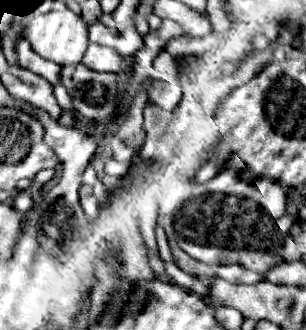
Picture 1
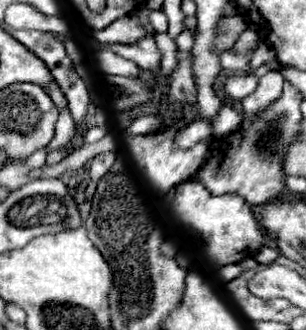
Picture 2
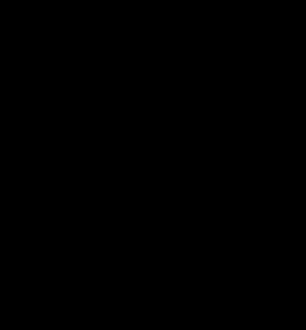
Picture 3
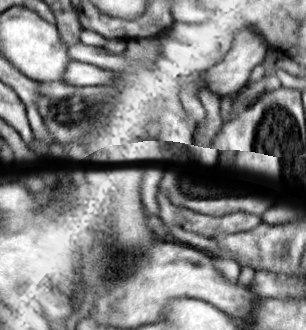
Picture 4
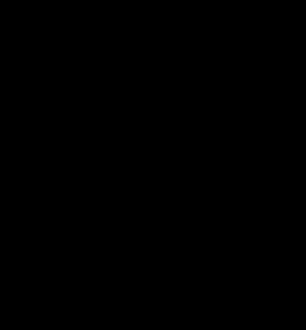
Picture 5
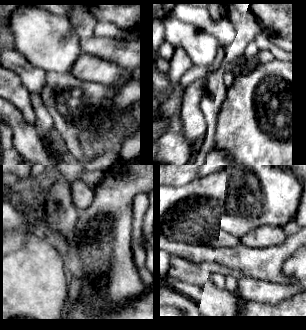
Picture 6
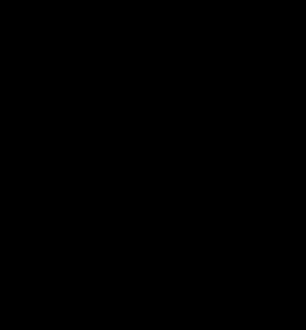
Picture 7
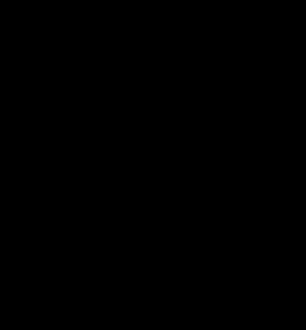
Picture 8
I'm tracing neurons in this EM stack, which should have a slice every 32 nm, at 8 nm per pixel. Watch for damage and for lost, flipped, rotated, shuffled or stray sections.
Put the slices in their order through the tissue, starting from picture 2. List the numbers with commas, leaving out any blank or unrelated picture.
2, 6, 4, 1

